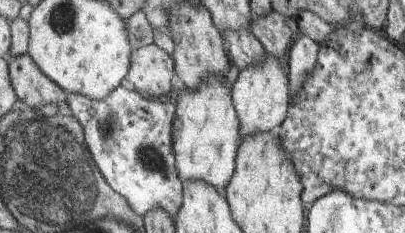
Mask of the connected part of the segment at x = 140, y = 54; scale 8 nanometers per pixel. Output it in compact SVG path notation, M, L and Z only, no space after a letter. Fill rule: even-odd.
M159 45L132 50L132 66L126 79L144 95L165 95L173 89L176 72L174 57Z

